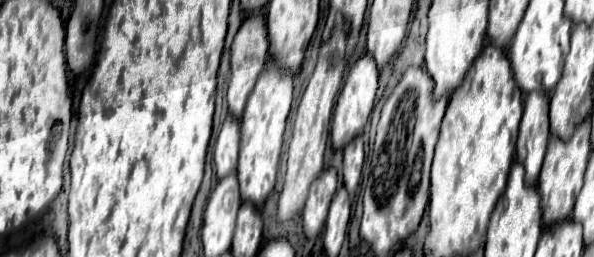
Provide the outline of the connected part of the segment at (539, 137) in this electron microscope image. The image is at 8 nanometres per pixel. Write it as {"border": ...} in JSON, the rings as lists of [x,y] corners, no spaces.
{"border":[[[533,91],[525,99],[519,141],[517,141],[517,159],[523,163],[527,175],[527,185],[537,185],[539,171],[549,141],[549,95]]]}

